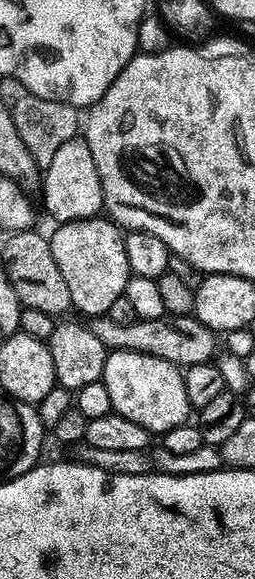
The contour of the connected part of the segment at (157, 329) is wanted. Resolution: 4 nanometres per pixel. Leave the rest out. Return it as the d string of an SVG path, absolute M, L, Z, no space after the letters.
M107 315L91 318L90 328L96 338L109 351L125 349L131 353L154 355L163 361L169 361L177 367L187 367L198 363L209 363L218 349L218 337L211 329L206 328L195 316L173 317L165 315L158 319L139 319L130 323L114 323Z

